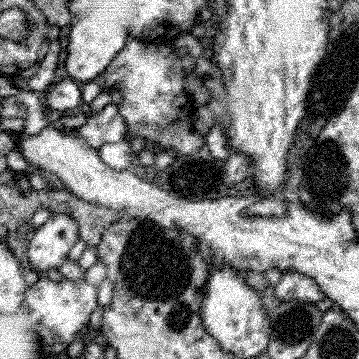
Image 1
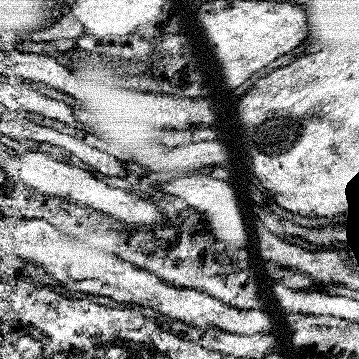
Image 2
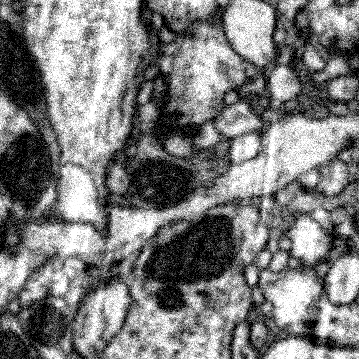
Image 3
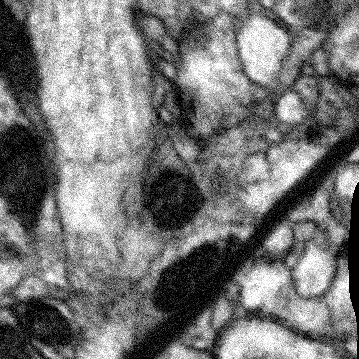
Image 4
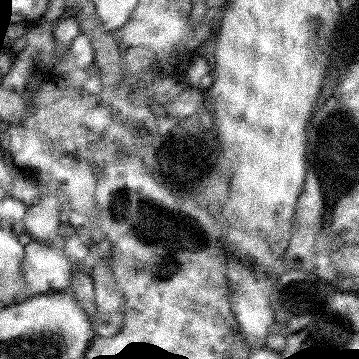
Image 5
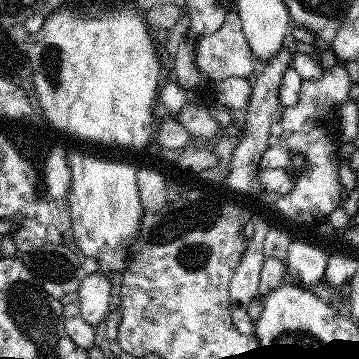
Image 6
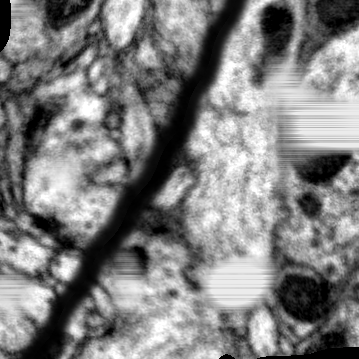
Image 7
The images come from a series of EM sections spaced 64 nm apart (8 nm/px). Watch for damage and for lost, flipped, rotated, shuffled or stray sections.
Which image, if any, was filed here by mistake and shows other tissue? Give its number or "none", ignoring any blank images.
2

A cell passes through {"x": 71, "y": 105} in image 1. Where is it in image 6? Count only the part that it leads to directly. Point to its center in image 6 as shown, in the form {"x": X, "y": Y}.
{"x": 289, "y": 88}

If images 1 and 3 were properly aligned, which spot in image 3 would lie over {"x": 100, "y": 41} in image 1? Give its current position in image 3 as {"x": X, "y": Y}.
{"x": 247, "y": 28}

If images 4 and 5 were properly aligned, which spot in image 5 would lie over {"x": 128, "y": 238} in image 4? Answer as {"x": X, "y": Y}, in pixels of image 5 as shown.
{"x": 229, "y": 193}

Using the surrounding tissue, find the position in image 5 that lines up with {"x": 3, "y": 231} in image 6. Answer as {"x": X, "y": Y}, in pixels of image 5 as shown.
{"x": 358, "y": 265}

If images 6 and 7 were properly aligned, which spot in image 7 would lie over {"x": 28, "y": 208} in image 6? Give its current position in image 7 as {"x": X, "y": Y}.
{"x": 324, "y": 225}

